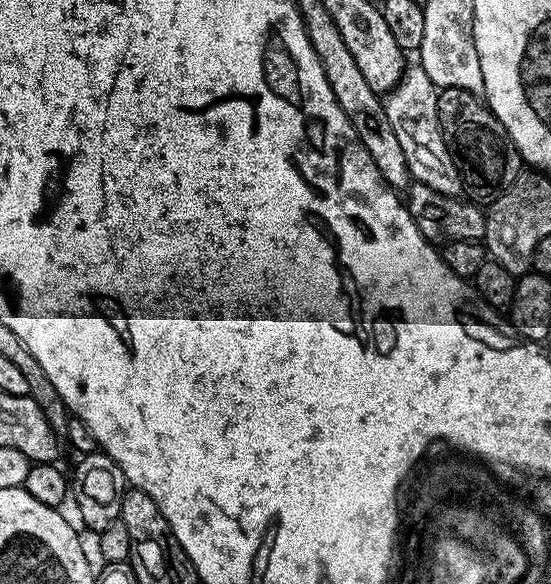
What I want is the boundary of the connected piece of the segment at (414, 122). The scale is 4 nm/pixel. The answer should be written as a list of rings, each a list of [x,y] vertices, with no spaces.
[[[419,62],[409,63],[404,69],[404,77],[383,97],[383,101],[386,118],[390,118],[390,126],[394,126],[394,134],[398,134],[398,143],[406,154],[409,177],[417,184],[430,186],[430,190],[460,196],[464,184],[438,122],[438,89],[427,77],[423,66]]]

